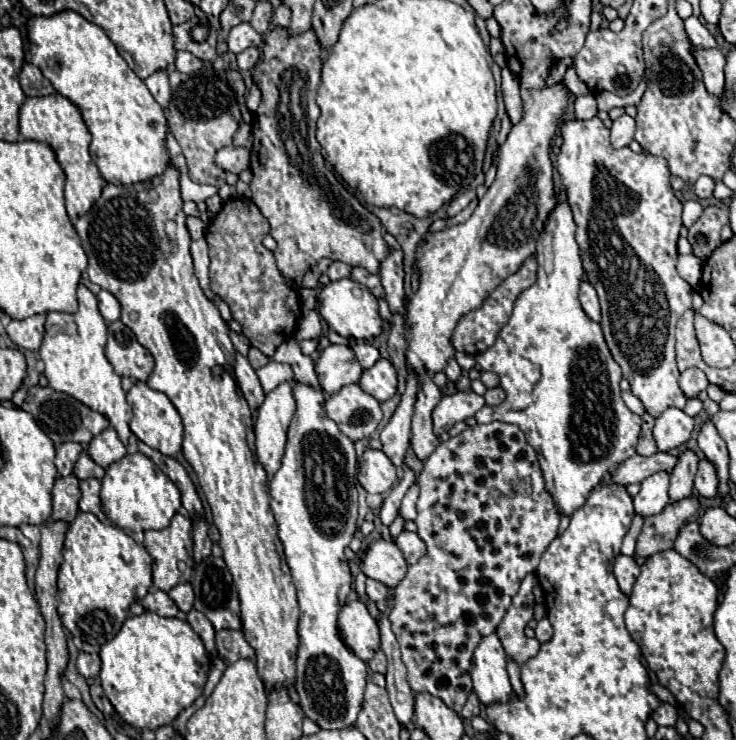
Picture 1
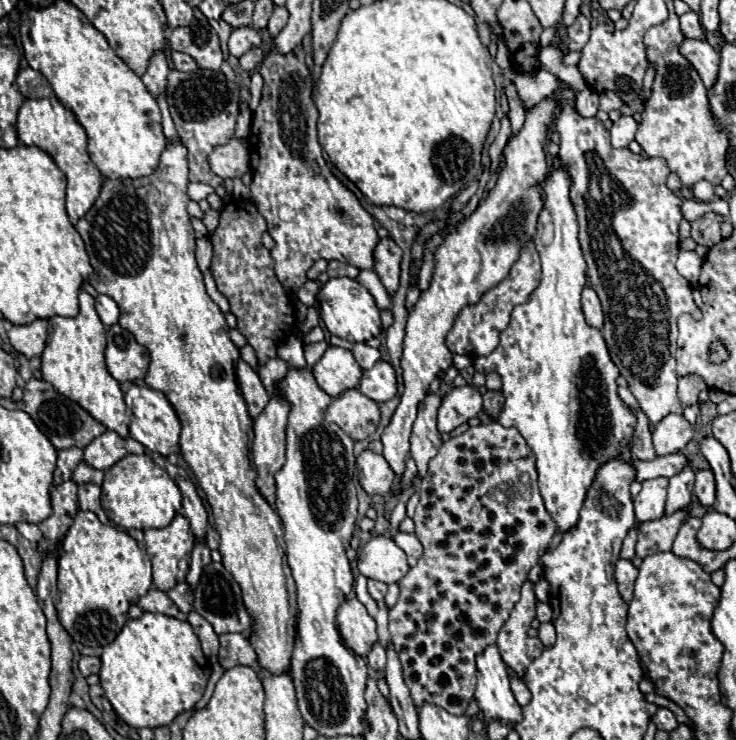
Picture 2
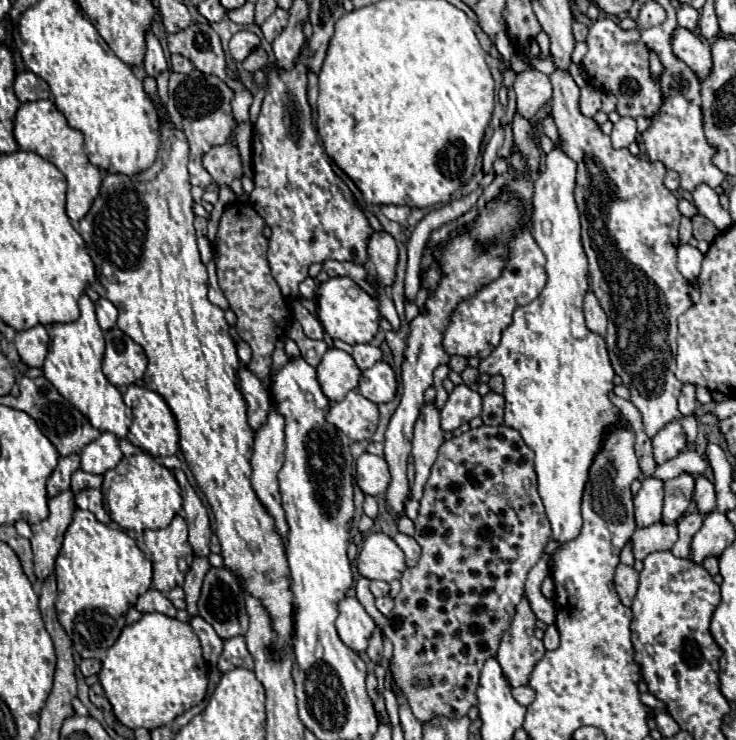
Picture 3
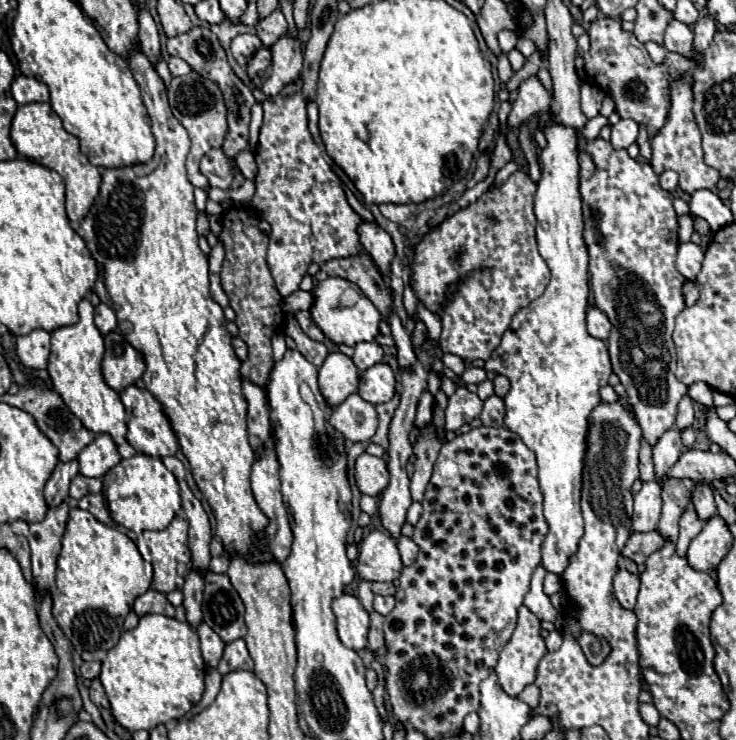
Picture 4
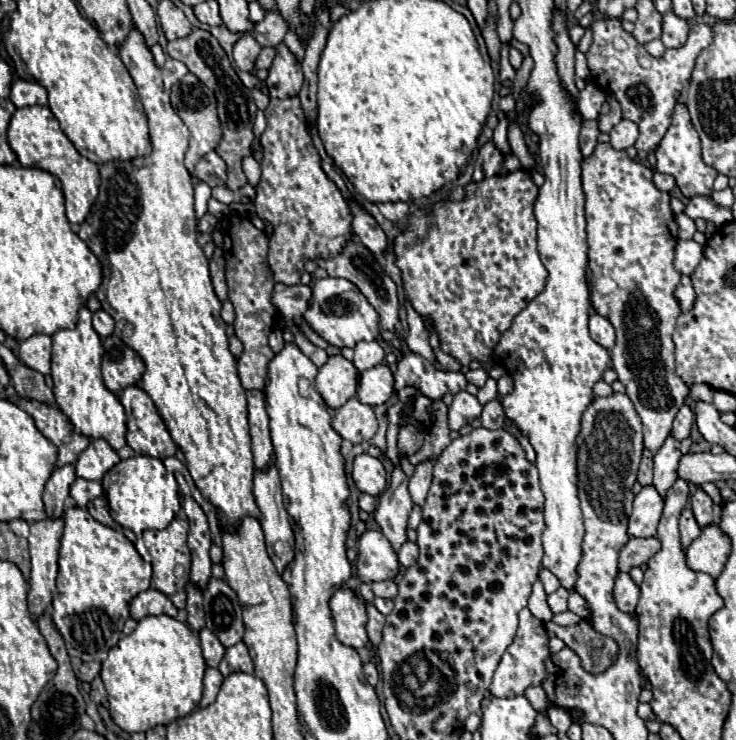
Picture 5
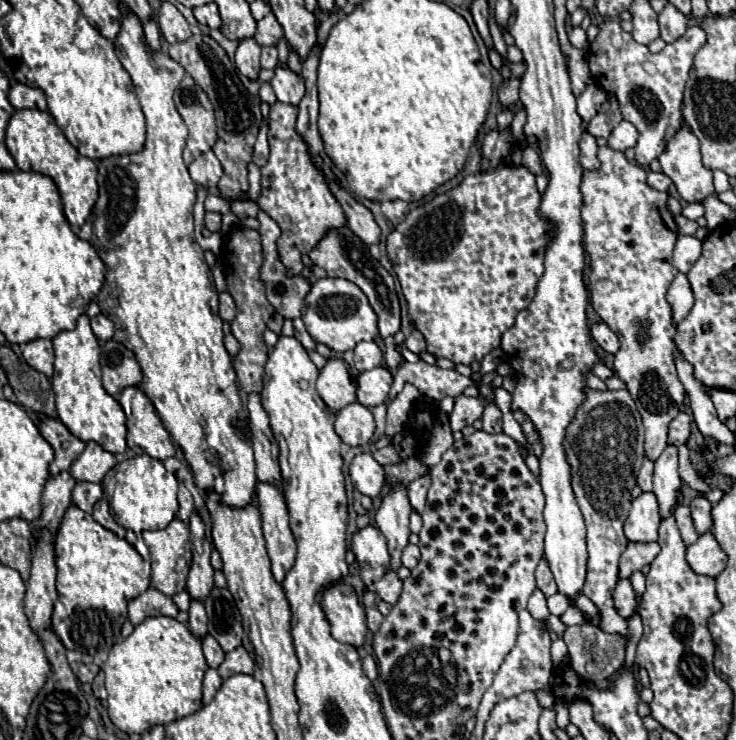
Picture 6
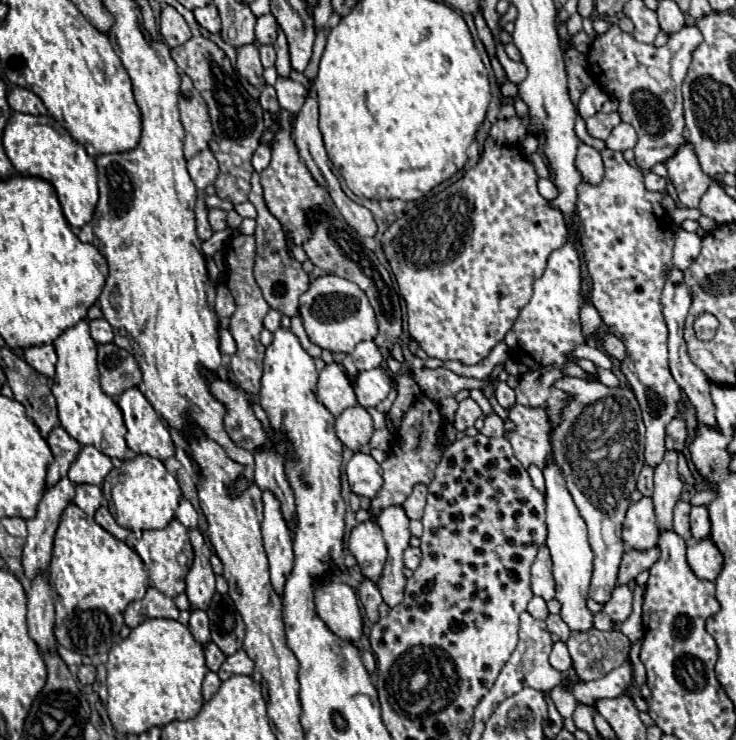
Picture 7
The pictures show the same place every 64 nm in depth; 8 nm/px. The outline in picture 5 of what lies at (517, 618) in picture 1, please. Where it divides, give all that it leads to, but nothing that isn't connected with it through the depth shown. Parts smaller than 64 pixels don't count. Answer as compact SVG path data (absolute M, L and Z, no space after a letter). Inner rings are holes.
M528 608L520 610L520 626L514 636L514 642L506 648L502 654L502 660L494 672L494 680L490 684L490 692L500 698L520 696L528 686L540 686L540 680L544 680L544 660L550 656L548 650L548 634L544 624L530 614Z

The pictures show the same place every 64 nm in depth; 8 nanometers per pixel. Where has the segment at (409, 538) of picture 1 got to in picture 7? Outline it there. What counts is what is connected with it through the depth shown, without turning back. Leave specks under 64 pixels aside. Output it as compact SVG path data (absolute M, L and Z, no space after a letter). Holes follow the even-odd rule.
M408 546L406 552L404 552L404 566L410 568L410 570L416 570L418 564L420 564L420 558L422 558L420 548L412 548L412 546Z

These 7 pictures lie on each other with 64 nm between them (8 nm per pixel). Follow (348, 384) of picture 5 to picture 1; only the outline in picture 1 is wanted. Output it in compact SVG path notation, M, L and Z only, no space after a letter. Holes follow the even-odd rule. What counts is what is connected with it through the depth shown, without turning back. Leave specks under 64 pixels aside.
M330 344L316 360L316 374L326 394L338 392L344 384L356 384L362 368L350 346Z

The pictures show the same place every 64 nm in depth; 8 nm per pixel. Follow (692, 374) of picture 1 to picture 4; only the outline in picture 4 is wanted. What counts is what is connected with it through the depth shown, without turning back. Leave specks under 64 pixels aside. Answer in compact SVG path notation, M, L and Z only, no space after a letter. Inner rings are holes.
M686 394L680 404L678 404L678 416L676 416L676 428L684 430L686 426L690 426L694 422L694 404L692 398Z

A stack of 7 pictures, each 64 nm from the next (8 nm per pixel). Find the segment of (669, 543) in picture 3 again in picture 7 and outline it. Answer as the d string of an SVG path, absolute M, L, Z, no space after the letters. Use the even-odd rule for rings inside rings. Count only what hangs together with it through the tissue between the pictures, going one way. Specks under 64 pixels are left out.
M658 546L650 548L650 550L626 550L622 556L622 564L620 564L620 572L618 572L618 584L630 584L632 580L636 580L636 576L642 570L648 570L660 556Z

